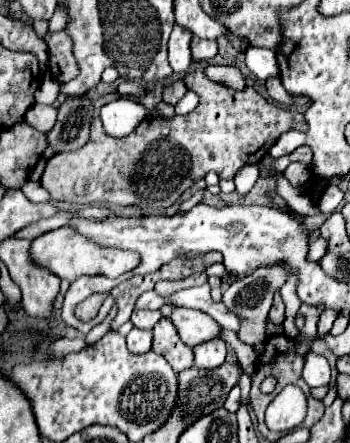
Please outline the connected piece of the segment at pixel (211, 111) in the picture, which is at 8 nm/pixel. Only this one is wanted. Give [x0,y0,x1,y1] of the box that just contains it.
[42,70,308,208]

